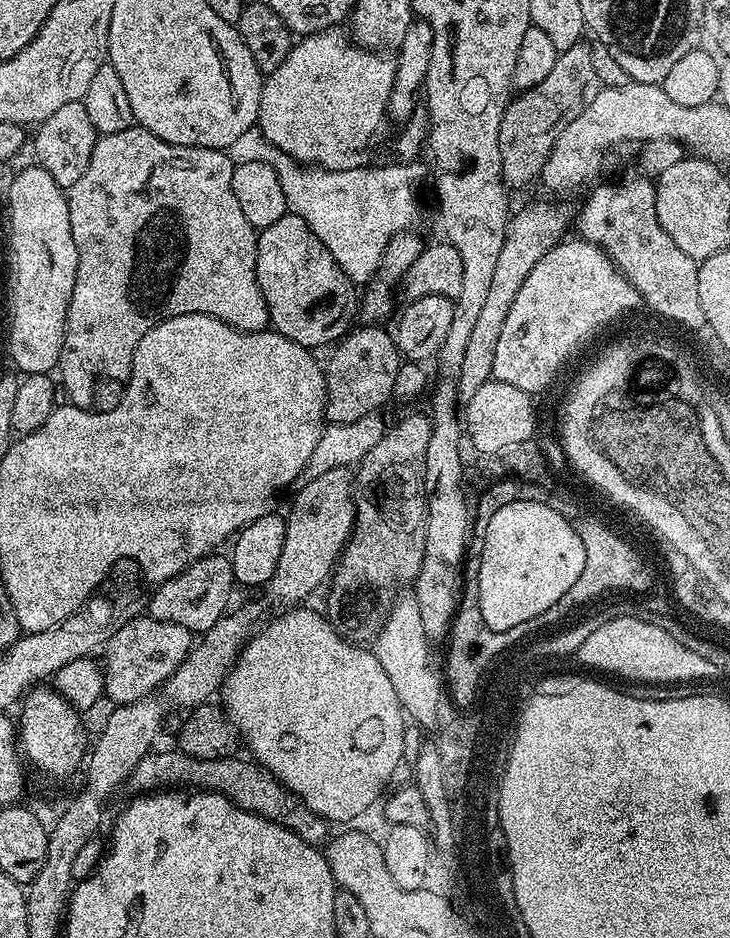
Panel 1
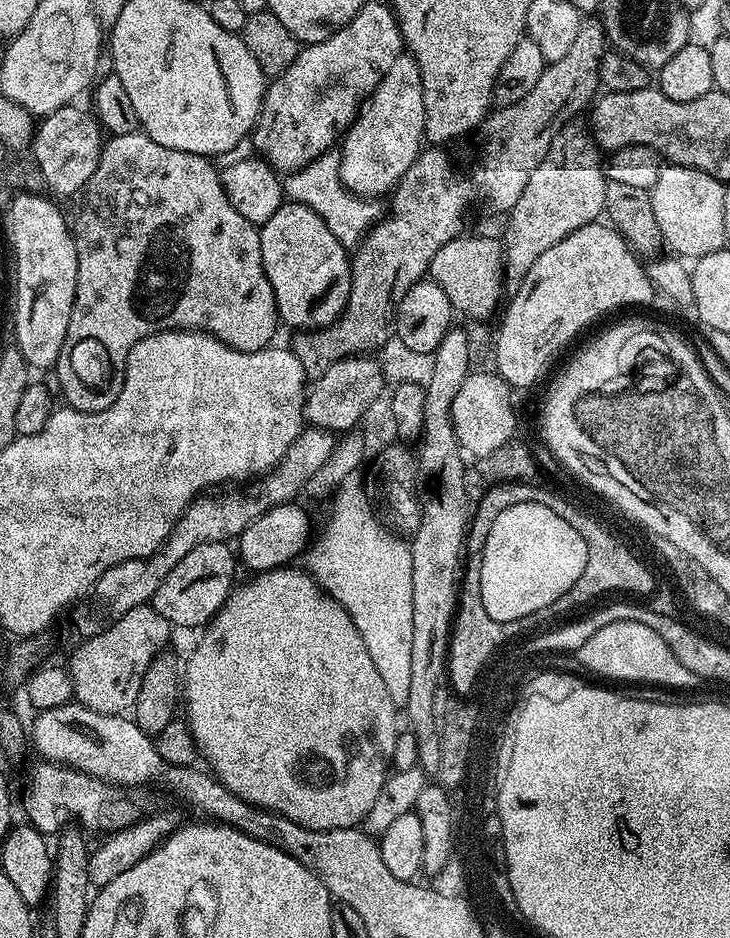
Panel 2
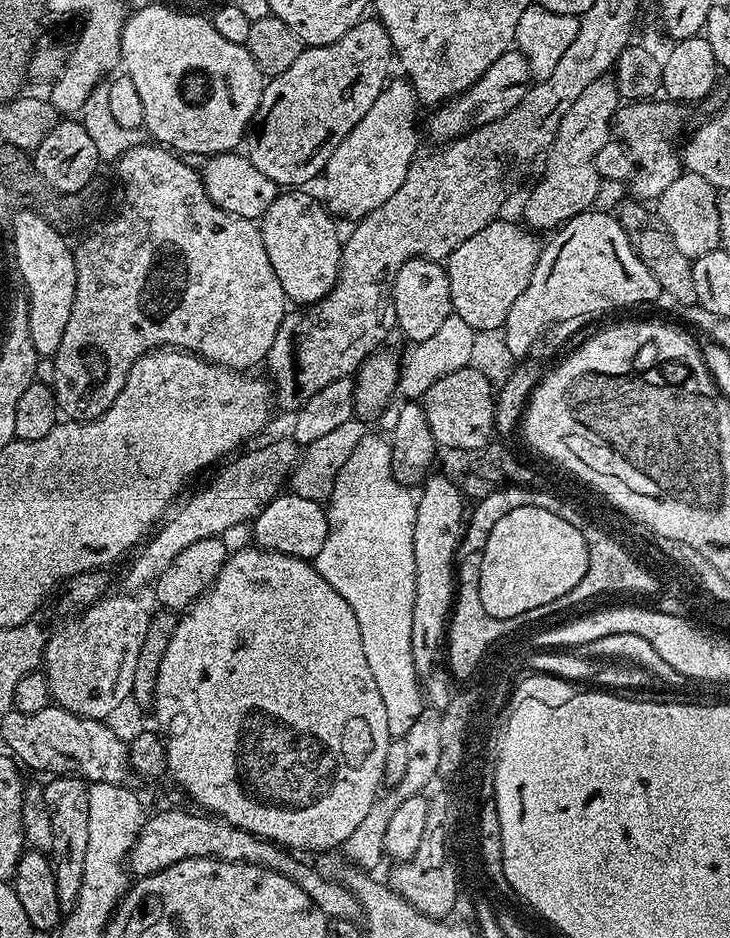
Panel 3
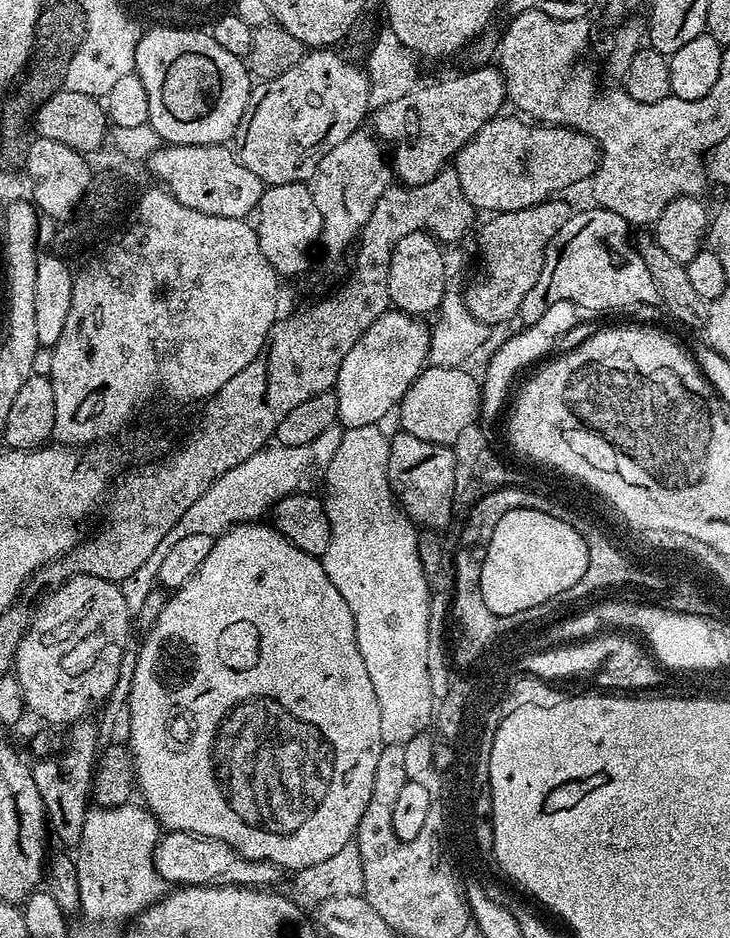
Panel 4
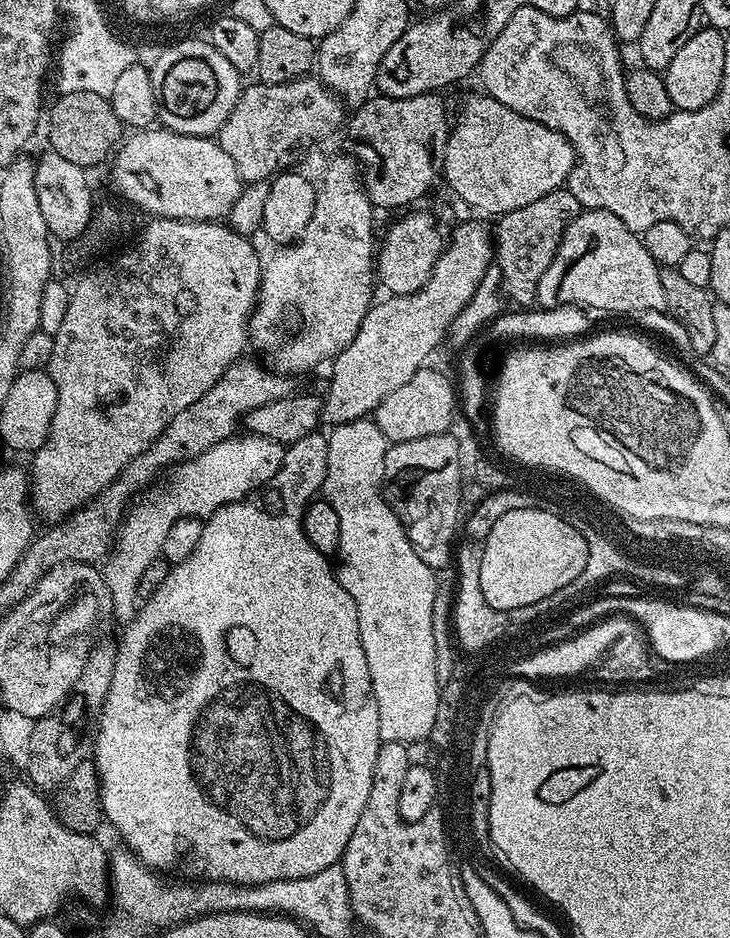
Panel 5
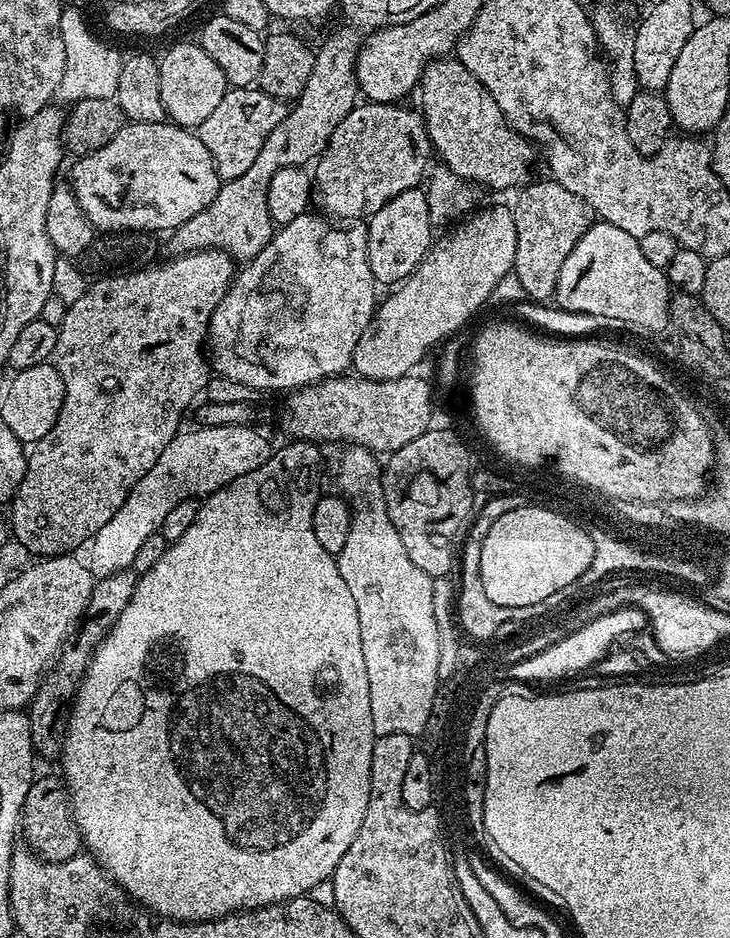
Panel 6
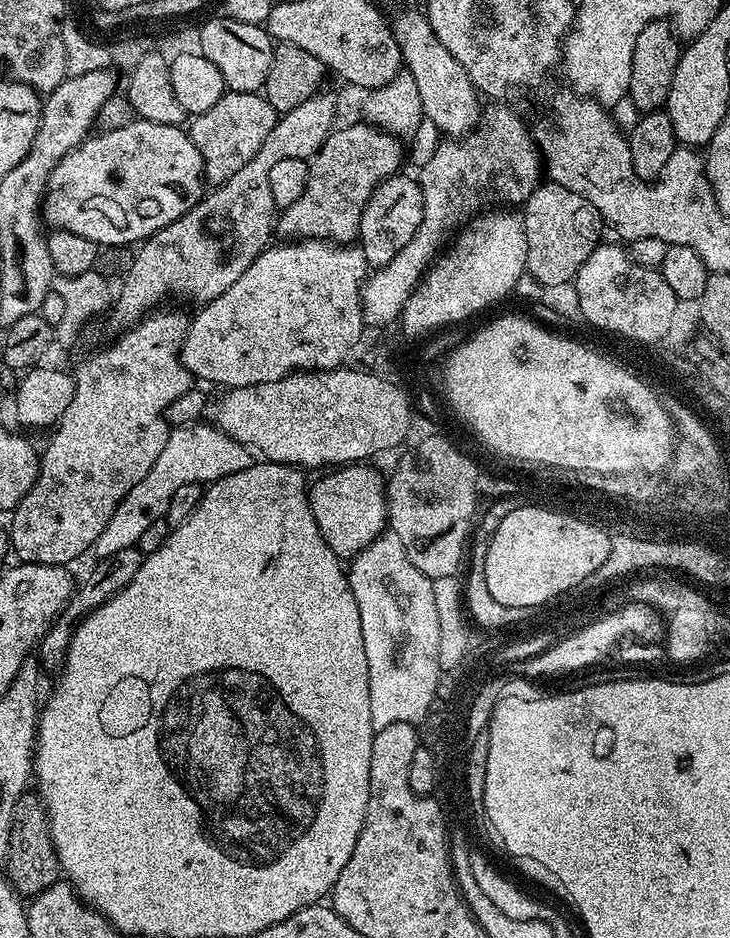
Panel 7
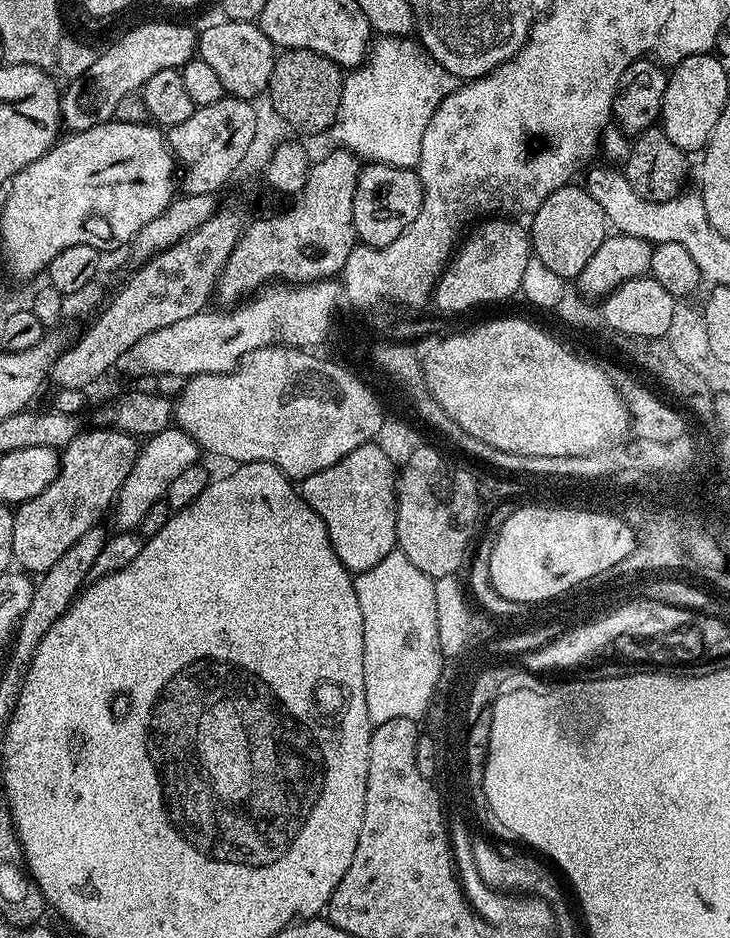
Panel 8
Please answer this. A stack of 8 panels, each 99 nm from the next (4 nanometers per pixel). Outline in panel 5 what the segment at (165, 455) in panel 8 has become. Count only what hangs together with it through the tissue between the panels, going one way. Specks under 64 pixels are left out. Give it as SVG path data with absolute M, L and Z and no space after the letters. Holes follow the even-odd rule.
M251 434L231 436L228 440L210 446L210 450L175 465L167 473L168 480L161 479L155 486L149 487L127 509L124 519L120 521L120 530L116 533L112 550L102 564L110 616L120 626L127 626L136 616L136 591L139 590L148 567L155 560L161 559L162 542L166 542L170 526L187 516L207 518L215 514L223 504L245 500L256 489L268 484L274 474L278 474L284 449L285 445L270 438Z

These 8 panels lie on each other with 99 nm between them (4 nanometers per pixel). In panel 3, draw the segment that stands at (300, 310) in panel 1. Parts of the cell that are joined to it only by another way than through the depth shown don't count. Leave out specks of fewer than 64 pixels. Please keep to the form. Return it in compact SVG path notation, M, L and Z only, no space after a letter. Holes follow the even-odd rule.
M308 190L281 191L259 221L270 266L274 266L278 282L282 282L285 297L296 306L307 306L326 298L336 284L340 269L342 232L336 229L333 213L317 197L316 200Z

